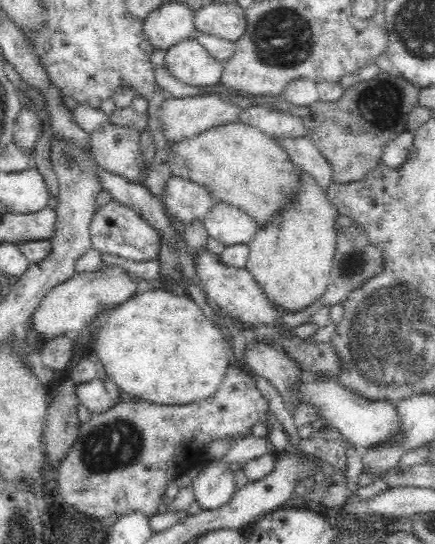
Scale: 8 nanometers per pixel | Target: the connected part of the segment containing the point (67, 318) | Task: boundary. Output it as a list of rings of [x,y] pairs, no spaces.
[[[118,264],[102,265],[94,272],[74,273],[68,280],[45,294],[25,329],[28,334],[39,334],[43,340],[66,334],[75,336],[106,308],[112,310],[138,293],[136,278],[130,276],[126,269]]]

